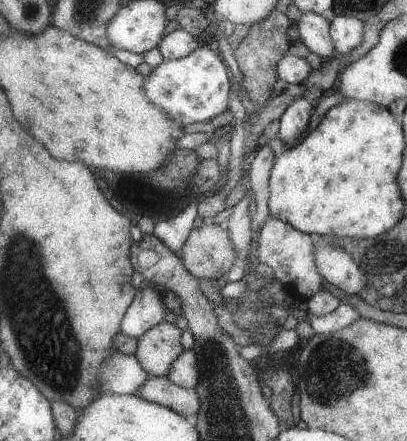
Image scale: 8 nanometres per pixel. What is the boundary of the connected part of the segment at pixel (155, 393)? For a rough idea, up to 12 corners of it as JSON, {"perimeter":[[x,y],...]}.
{"perimeter":[[149,376],[141,397],[195,418],[197,391]]}

